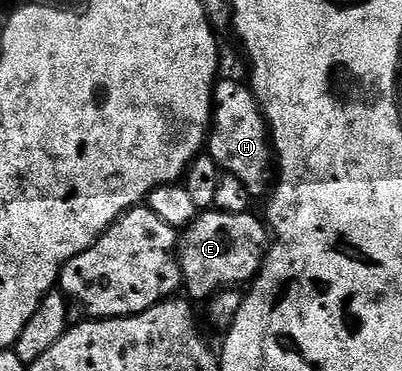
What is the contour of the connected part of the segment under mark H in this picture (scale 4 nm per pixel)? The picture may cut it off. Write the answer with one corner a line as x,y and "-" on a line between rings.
239,82
215,83
215,108
211,119
209,153
220,171
232,174
252,196
266,195
273,178
271,131
263,116
263,107
255,99
250,85

